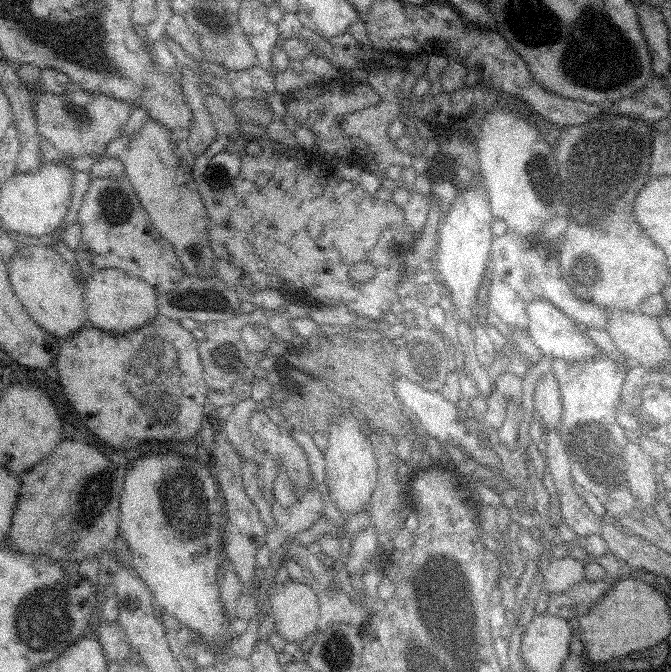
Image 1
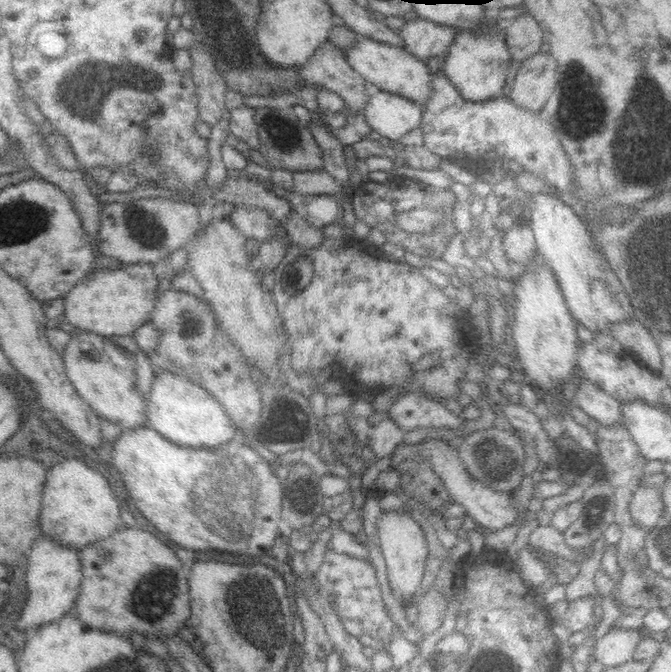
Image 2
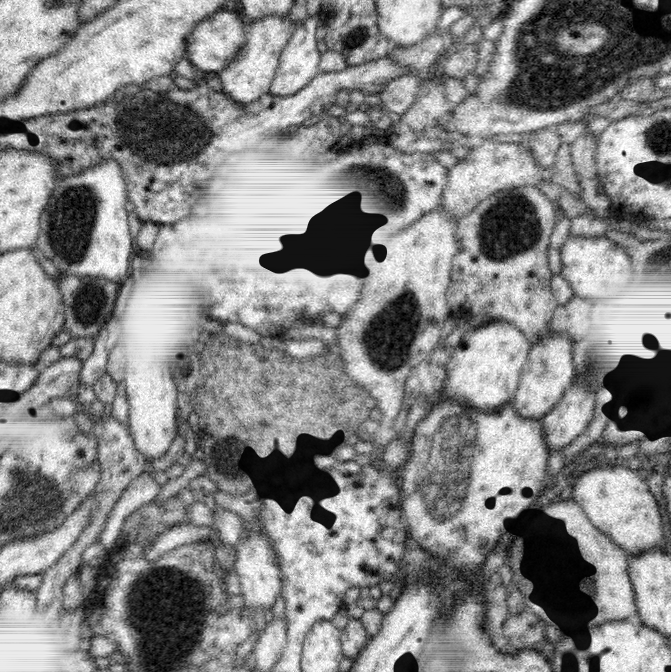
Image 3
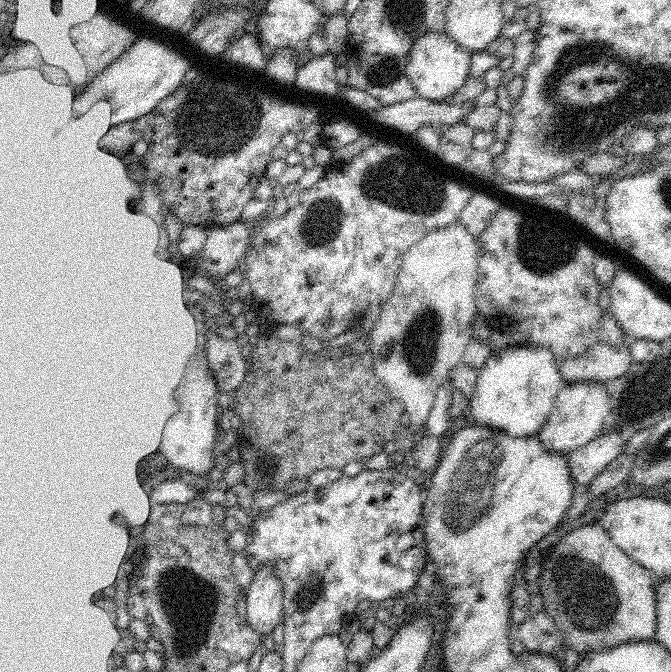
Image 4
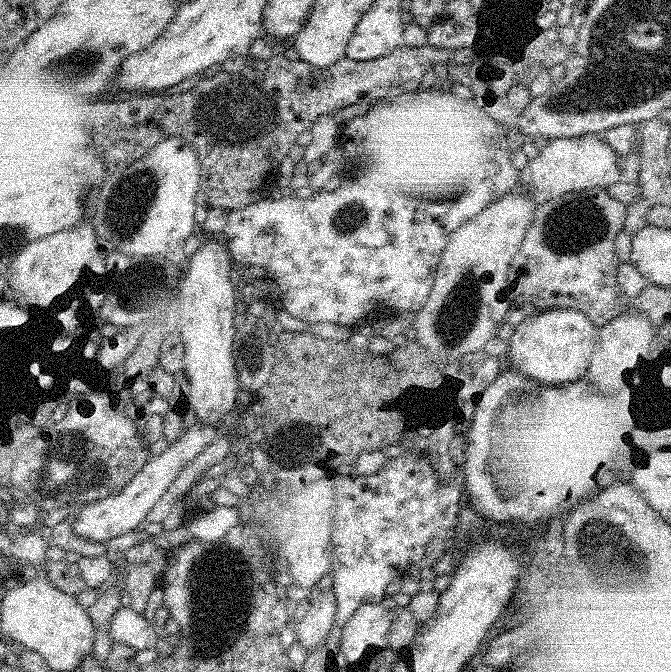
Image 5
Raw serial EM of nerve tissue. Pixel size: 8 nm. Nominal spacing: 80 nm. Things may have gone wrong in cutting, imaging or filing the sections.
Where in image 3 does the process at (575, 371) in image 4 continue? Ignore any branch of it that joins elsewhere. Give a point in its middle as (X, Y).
(576, 318)

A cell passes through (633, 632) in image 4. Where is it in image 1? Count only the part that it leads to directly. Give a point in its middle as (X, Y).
(69, 505)

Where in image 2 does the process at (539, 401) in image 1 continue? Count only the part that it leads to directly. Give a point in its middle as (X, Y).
(645, 506)

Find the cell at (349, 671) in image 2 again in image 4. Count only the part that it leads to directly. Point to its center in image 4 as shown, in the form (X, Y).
(323, 670)

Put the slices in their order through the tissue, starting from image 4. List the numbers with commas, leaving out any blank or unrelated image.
4, 3, 5, 1, 2

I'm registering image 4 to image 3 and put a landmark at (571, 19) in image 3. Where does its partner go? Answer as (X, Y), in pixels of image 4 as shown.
(580, 64)

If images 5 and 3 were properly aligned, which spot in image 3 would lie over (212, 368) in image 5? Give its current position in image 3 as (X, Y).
(149, 381)

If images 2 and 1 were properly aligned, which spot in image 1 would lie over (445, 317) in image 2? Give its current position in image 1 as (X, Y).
(379, 229)

